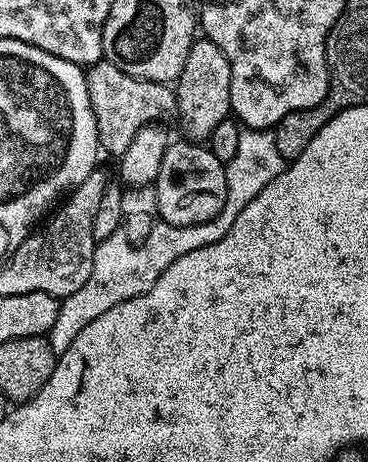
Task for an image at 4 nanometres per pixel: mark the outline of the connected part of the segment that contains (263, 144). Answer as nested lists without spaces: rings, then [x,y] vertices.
[[[242,128],[239,135],[239,148],[235,150],[235,159],[227,162],[225,174],[227,175],[227,203],[215,219],[195,223],[194,225],[169,225],[163,220],[158,220],[155,227],[151,227],[151,235],[139,242],[128,241],[124,232],[117,232],[107,239],[96,242],[93,246],[93,262],[91,263],[91,275],[87,275],[87,283],[79,287],[72,295],[61,301],[59,315],[55,319],[55,327],[47,334],[53,352],[60,354],[71,347],[75,335],[99,319],[103,311],[111,311],[115,303],[123,303],[127,299],[135,299],[135,295],[143,295],[155,287],[155,279],[179,259],[179,255],[187,255],[187,251],[195,251],[199,247],[213,245],[219,239],[231,231],[231,223],[239,219],[239,211],[284,171],[287,162],[283,155],[279,155],[279,147],[275,147],[275,139],[272,132],[264,129]]]

